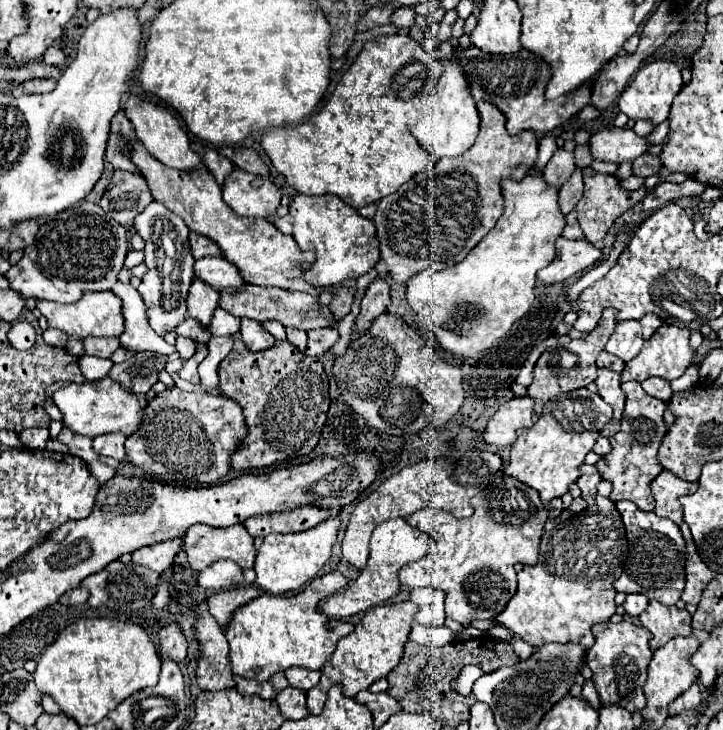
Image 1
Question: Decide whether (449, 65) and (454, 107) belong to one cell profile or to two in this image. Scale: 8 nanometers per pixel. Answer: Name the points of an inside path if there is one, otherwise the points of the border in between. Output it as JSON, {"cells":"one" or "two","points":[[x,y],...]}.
{"cells":"one","points":[[453,86]]}

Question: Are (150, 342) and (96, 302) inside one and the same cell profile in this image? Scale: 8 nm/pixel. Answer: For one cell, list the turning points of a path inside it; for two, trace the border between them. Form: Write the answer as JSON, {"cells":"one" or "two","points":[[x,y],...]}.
{"cells":"two","points":[[112,290],[121,299],[122,313],[124,316],[125,329],[124,332],[118,338]]}

